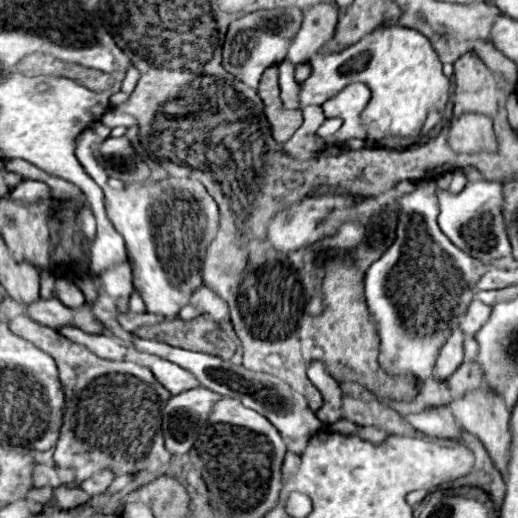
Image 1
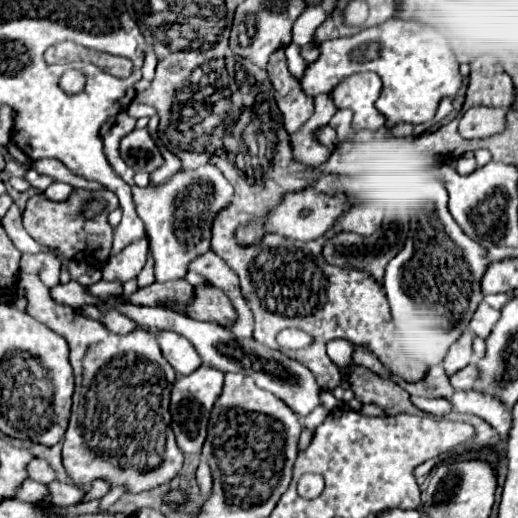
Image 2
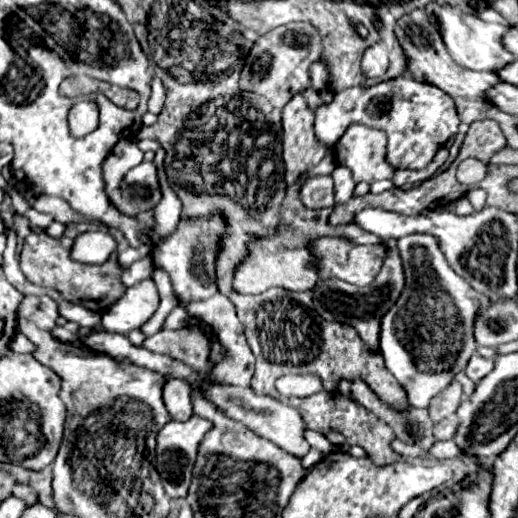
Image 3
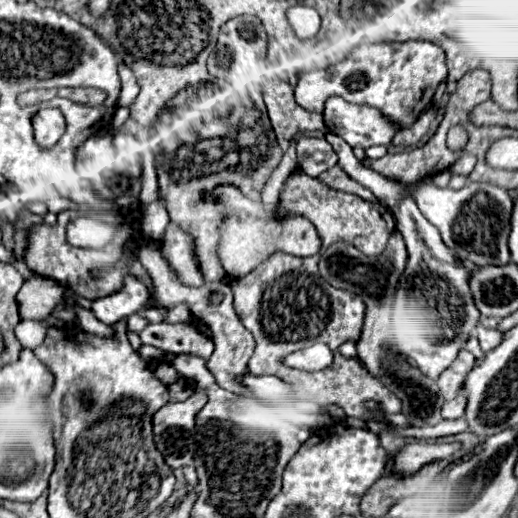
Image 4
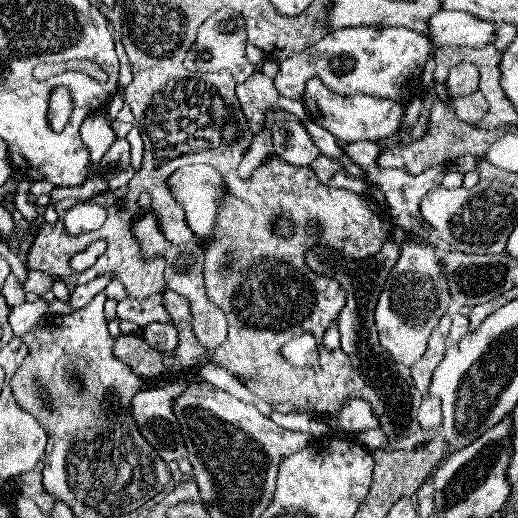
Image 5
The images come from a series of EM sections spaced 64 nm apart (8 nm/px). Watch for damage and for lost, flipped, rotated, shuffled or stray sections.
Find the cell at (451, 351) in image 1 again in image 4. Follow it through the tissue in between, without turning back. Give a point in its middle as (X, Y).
(449, 382)

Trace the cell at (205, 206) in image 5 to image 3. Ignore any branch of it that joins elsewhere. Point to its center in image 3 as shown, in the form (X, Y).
(283, 261)

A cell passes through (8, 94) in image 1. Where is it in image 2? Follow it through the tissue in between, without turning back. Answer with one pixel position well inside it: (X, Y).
(19, 2)

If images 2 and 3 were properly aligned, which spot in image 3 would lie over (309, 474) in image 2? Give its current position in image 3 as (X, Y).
(302, 517)

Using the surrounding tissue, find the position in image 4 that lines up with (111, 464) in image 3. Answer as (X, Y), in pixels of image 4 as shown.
(111, 463)

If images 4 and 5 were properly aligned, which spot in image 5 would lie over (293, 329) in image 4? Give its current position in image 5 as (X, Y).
(273, 316)

